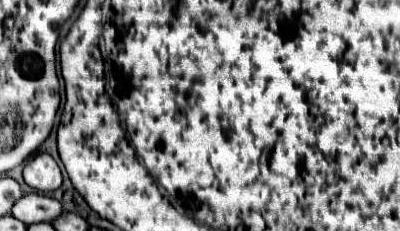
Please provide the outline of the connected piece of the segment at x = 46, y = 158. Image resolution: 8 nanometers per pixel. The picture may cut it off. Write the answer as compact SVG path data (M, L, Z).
M45 152L35 154L27 162L27 166L23 168L23 178L31 188L41 190L41 192L57 190L61 186L61 182L63 182L57 162Z

